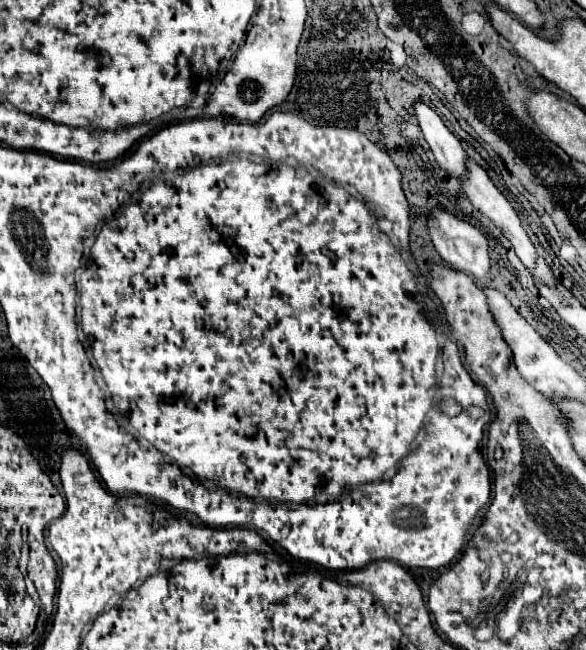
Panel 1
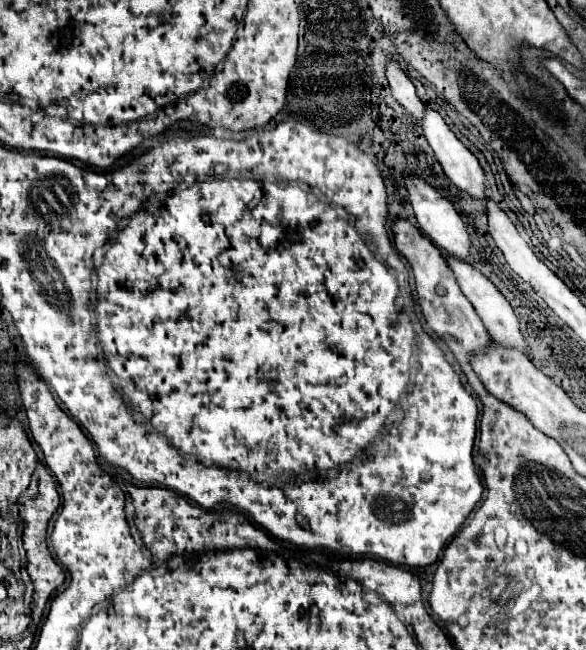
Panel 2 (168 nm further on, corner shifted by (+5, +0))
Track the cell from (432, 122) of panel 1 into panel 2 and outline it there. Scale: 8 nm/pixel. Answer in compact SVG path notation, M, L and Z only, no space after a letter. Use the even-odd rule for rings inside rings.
M387 60L385 64L385 74L387 74L387 82L389 82L389 88L395 96L395 100L399 100L405 110L417 120L421 122L423 120L423 110L425 110L425 104L419 100L417 92L415 92L415 86L413 82L407 78L407 74L401 70L399 62L397 60Z

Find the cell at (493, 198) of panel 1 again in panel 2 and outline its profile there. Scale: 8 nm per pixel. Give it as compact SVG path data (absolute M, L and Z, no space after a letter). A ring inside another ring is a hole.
M425 108L425 118L421 122L423 126L423 134L429 142L429 146L433 148L437 160L441 162L447 178L459 188L459 190L465 190L469 192L471 196L479 198L483 204L487 202L487 196L485 196L485 174L479 166L479 160L465 148L465 144L451 132L451 128L445 124L445 120L441 118L441 114L437 110L431 110L431 108Z

